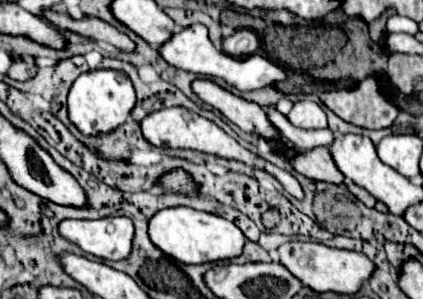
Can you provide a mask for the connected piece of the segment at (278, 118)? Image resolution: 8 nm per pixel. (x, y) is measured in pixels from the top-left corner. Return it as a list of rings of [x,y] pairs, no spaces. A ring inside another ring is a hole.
[[[271,106],[269,110],[269,120],[275,128],[281,130],[281,134],[295,144],[301,150],[311,150],[317,146],[331,146],[331,140],[335,138],[331,130],[303,130],[303,128],[295,128],[283,114],[275,112],[275,106]]]

